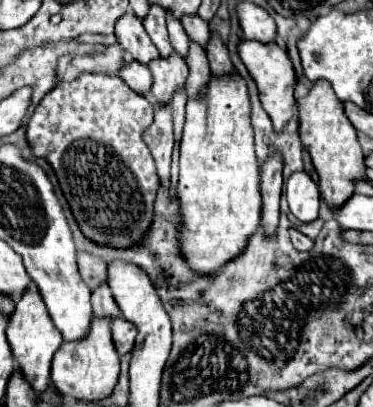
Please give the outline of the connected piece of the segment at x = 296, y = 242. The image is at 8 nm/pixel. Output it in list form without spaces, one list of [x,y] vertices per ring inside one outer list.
[[[290,229],[290,237],[292,237],[292,245],[298,249],[298,251],[310,251],[312,249],[312,239],[308,239],[306,235],[302,235],[298,229]]]

